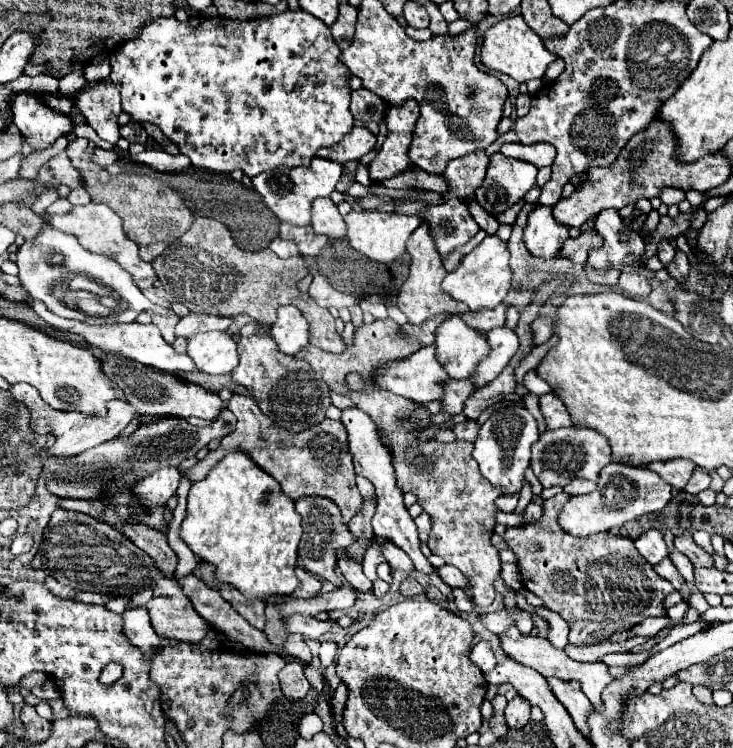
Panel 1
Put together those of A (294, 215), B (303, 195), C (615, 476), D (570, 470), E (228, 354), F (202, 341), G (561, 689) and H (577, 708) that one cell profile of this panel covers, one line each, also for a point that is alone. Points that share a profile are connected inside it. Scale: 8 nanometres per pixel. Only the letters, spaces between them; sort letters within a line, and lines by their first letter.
A B
C
D
E F
G H

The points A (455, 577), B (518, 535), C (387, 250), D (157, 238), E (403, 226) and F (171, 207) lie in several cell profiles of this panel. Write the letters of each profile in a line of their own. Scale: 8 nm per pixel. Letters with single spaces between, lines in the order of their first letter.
A
B
C E
D F

